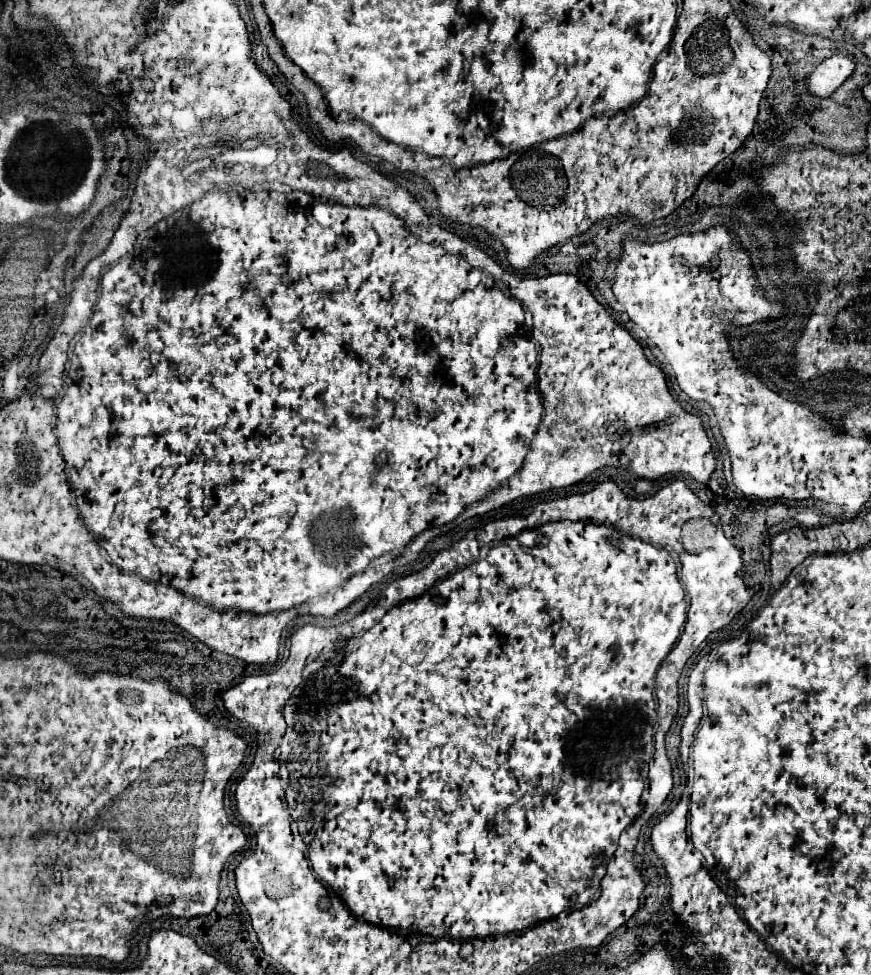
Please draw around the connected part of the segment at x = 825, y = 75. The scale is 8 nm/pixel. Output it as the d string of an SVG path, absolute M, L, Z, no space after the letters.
M833 54L819 62L811 74L805 78L807 92L813 96L827 98L831 96L855 70L855 62L847 54Z

